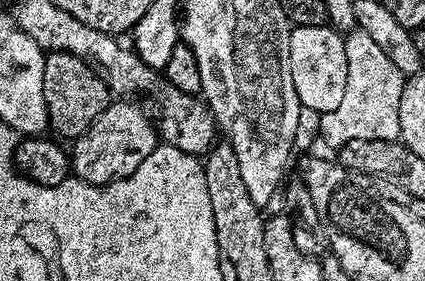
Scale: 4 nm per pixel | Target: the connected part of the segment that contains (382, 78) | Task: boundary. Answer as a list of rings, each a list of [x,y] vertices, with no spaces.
[[[355,29],[345,37],[347,86],[342,102],[332,112],[320,114],[319,131],[324,143],[336,151],[351,139],[396,140],[399,136],[398,107],[405,75],[365,32]]]

